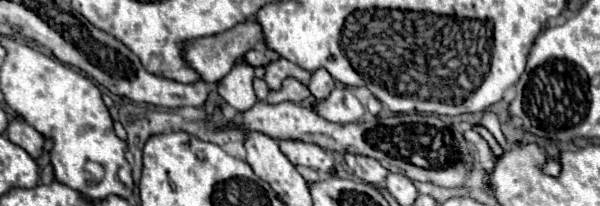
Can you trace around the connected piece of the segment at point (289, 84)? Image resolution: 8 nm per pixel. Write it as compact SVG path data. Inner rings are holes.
M284 78L282 82L282 88L276 90L276 92L270 92L268 94L268 102L270 104L278 104L278 102L284 102L284 100L292 100L292 102L302 102L304 98L310 96L310 90L306 84L302 84L300 80L296 78Z

